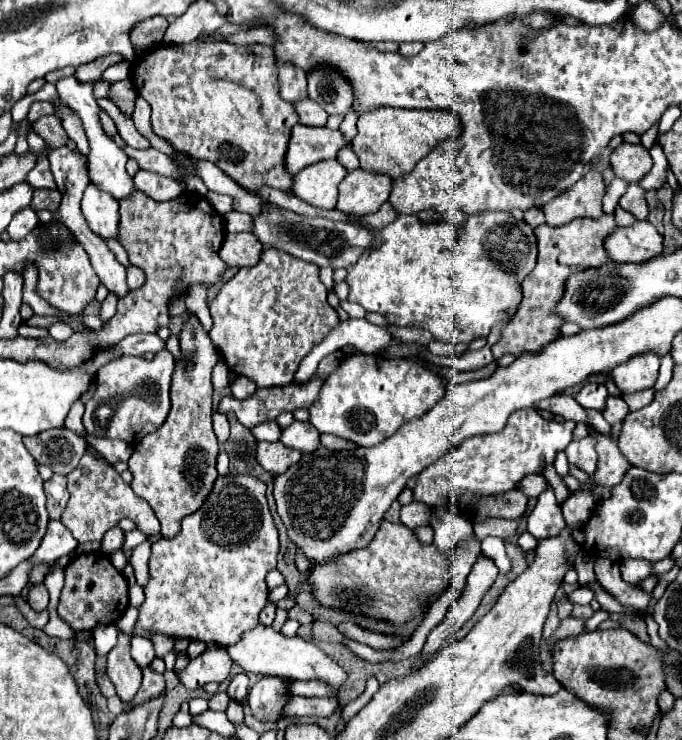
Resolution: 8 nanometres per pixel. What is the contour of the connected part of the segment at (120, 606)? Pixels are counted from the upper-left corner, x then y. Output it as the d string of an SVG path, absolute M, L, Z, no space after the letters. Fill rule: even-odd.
M88 553L74 557L66 567L66 581L58 601L58 617L64 619L74 631L92 631L98 625L112 625L128 607L128 583L124 575L114 569L108 555Z

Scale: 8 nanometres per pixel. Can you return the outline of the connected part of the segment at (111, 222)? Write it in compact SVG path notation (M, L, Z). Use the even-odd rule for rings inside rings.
M90 183L82 197L82 213L88 221L88 227L100 237L116 237L118 231L118 201L112 195L100 191Z

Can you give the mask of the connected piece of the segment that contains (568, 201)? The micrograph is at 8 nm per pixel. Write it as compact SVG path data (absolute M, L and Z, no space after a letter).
M592 169L566 193L544 205L546 223L552 227L560 227L576 217L600 217L604 213L602 211L604 195L606 195L604 177L596 169Z

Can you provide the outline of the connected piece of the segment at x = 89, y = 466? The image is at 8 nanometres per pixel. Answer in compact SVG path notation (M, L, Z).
M86 453L78 465L68 475L68 491L70 491L70 501L60 517L60 521L72 531L74 539L78 543L88 543L88 541L100 541L102 535L114 527L122 517L134 521L138 529L150 537L160 537L160 523L150 509L150 505L140 499L130 485L122 481L122 477L114 471L112 465L106 461L96 461L90 453Z

